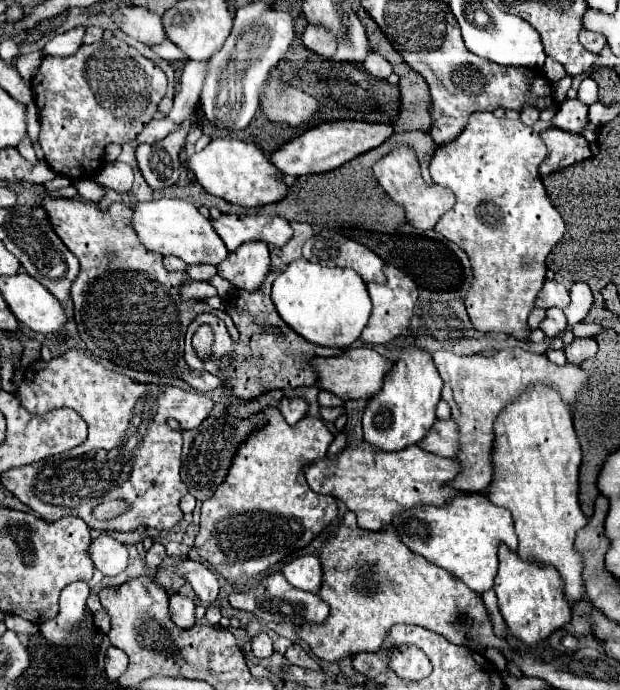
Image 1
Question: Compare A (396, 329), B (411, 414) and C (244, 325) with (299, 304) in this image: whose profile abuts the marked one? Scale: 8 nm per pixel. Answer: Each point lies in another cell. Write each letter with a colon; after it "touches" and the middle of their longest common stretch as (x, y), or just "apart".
A: touches (371, 310)
B: apart
C: touches (282, 318)

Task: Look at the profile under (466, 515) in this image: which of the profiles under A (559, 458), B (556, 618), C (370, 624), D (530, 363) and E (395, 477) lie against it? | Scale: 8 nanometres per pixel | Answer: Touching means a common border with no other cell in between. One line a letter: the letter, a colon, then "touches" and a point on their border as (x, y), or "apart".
A: touches (510, 514)
B: touches (497, 559)
C: touches (434, 564)
D: touches (475, 492)
E: touches (426, 504)

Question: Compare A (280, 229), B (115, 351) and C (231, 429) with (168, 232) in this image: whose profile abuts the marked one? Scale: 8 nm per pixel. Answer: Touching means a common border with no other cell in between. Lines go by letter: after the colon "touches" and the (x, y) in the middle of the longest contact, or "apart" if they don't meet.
A: touches (219, 236)
B: touches (138, 237)
C: apart

